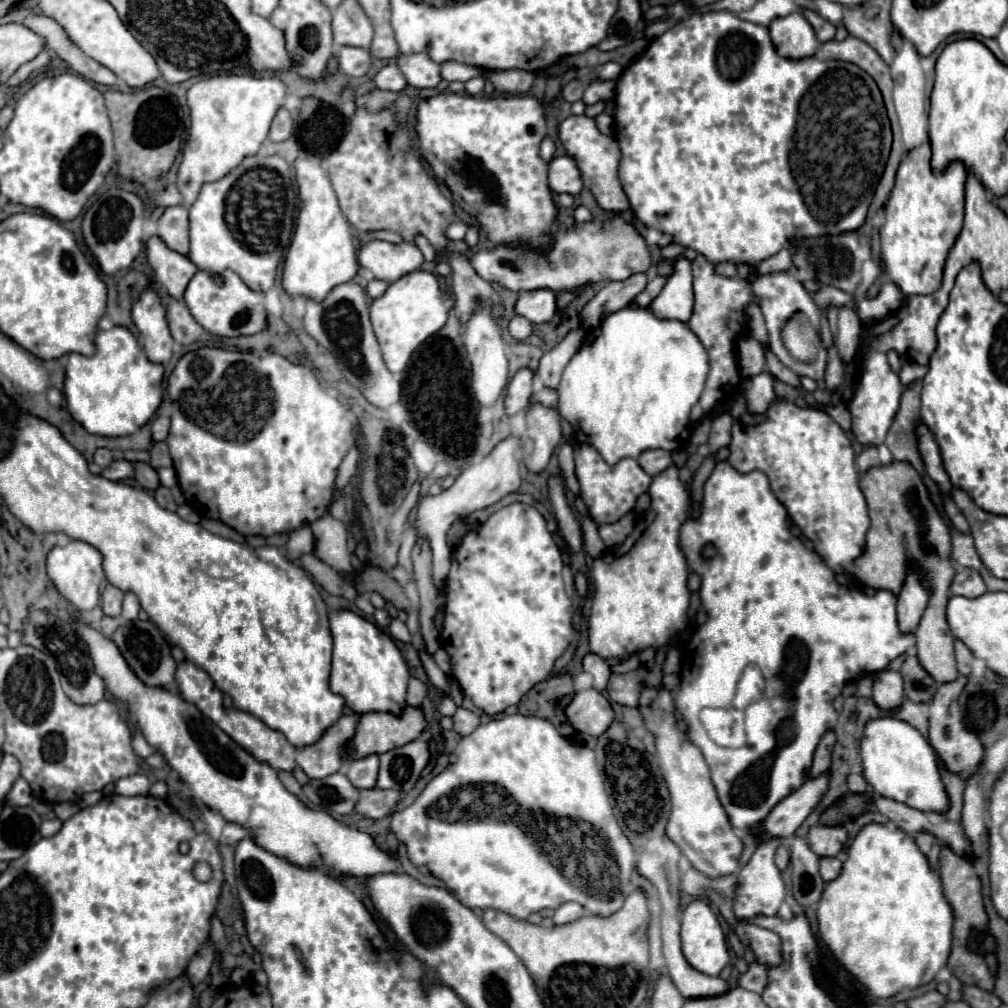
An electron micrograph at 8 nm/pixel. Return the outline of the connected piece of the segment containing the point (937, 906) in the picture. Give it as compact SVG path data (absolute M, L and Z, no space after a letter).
M868 824L854 838L854 842L852 842L852 846L848 850L848 860L844 862L844 868L842 868L840 876L836 880L832 880L832 882L826 884L826 890L824 890L822 900L818 904L818 910L816 910L816 918L818 918L820 940L828 946L828 950L840 962L840 966L844 970L848 970L856 980L860 980L860 984L864 984L864 988L868 990L868 994L872 994L874 998L890 998L890 996L898 994L904 988L912 988L914 990L914 988L920 988L920 986L932 982L934 976L936 976L936 972L946 966L946 960L948 960L948 954L950 954L952 910L950 910L950 904L944 900L942 882L940 882L938 872L930 870L930 864L926 862L926 856L918 850L916 842L908 834L902 834L902 830L888 830L882 824Z

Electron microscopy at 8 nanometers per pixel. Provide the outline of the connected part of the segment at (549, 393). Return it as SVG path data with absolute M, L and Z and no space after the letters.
M540 390L530 398L532 404L542 404L542 406L556 406L558 404L558 394L556 390Z

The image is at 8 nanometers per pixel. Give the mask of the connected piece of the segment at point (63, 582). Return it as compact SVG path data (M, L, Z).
M70 540L66 546L54 546L48 554L48 576L74 608L80 612L90 612L100 600L100 584L104 580L102 554L82 540Z

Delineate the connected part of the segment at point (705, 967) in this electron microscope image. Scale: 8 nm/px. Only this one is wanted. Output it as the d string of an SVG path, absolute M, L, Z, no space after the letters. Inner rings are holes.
M694 900L682 912L682 932L680 932L680 936L682 936L682 952L688 960L688 964L692 968L696 968L698 972L708 974L708 976L718 976L720 970L730 962L724 930L718 922L718 916L714 914L714 910L710 908L710 904L706 900Z

